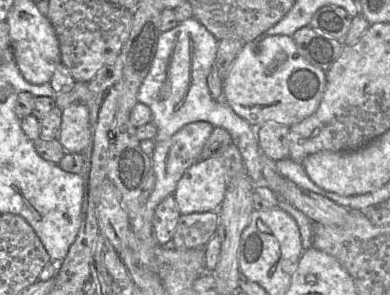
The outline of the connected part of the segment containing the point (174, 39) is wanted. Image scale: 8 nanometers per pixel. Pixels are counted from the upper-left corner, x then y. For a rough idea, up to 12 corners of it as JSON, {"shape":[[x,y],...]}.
{"shape":[[194,17],[160,33],[137,94],[157,127],[140,146],[191,122],[229,132],[254,184],[257,128],[207,77],[218,40]]}

